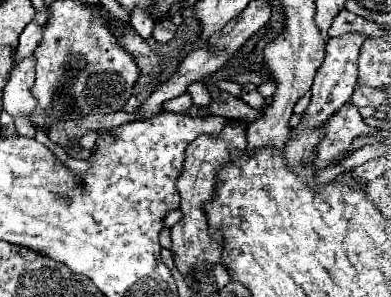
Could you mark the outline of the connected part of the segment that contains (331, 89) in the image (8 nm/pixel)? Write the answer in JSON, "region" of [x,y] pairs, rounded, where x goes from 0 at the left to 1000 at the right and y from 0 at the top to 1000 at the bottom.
{"region":[[[885,111],[875,125],[849,125],[844,145],[834,145],[834,192],[829,212],[818,219],[808,259],[803,259],[803,286],[798,286],[798,340],[788,354],[788,367],[772,387],[772,407],[747,428],[742,441],[742,468],[726,488],[726,529],[737,542],[742,562],[752,556],[798,556],[798,542],[808,535],[808,495],[824,468],[824,421],[854,387],[864,380],[864,367],[895,333],[905,286],[910,286],[910,192],[921,178],[921,158],[931,145],[931,118],[926,111]]]}

